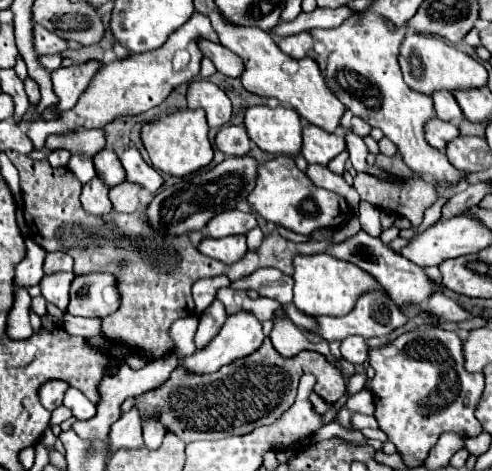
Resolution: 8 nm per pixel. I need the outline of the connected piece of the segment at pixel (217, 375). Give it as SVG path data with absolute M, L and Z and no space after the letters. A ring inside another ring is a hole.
M270 337L250 357L236 359L214 373L190 373L178 365L168 381L134 397L142 421L158 419L168 431L180 437L184 443L192 441L216 441L236 435L246 435L262 425L272 425L296 399L298 379L304 373L316 377L314 391L330 403L336 403L346 387L340 369L330 363L318 351L300 351L294 357L282 357L274 351ZM238 387L238 391L236 391Z

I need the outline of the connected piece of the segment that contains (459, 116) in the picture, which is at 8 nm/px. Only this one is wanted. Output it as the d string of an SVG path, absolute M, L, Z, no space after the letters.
M434 93L432 99L434 99L436 117L440 117L442 121L460 123L464 119L464 113L462 113L462 109L452 93Z

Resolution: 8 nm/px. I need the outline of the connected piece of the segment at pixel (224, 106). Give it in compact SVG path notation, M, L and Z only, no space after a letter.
M192 81L188 87L188 109L204 109L210 127L222 127L232 117L228 95L210 81Z

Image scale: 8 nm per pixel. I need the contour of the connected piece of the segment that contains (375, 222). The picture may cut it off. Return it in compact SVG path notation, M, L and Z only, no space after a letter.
M360 201L360 211L358 211L358 219L364 231L368 231L370 235L380 235L382 227L380 227L380 209L370 205L368 201Z

